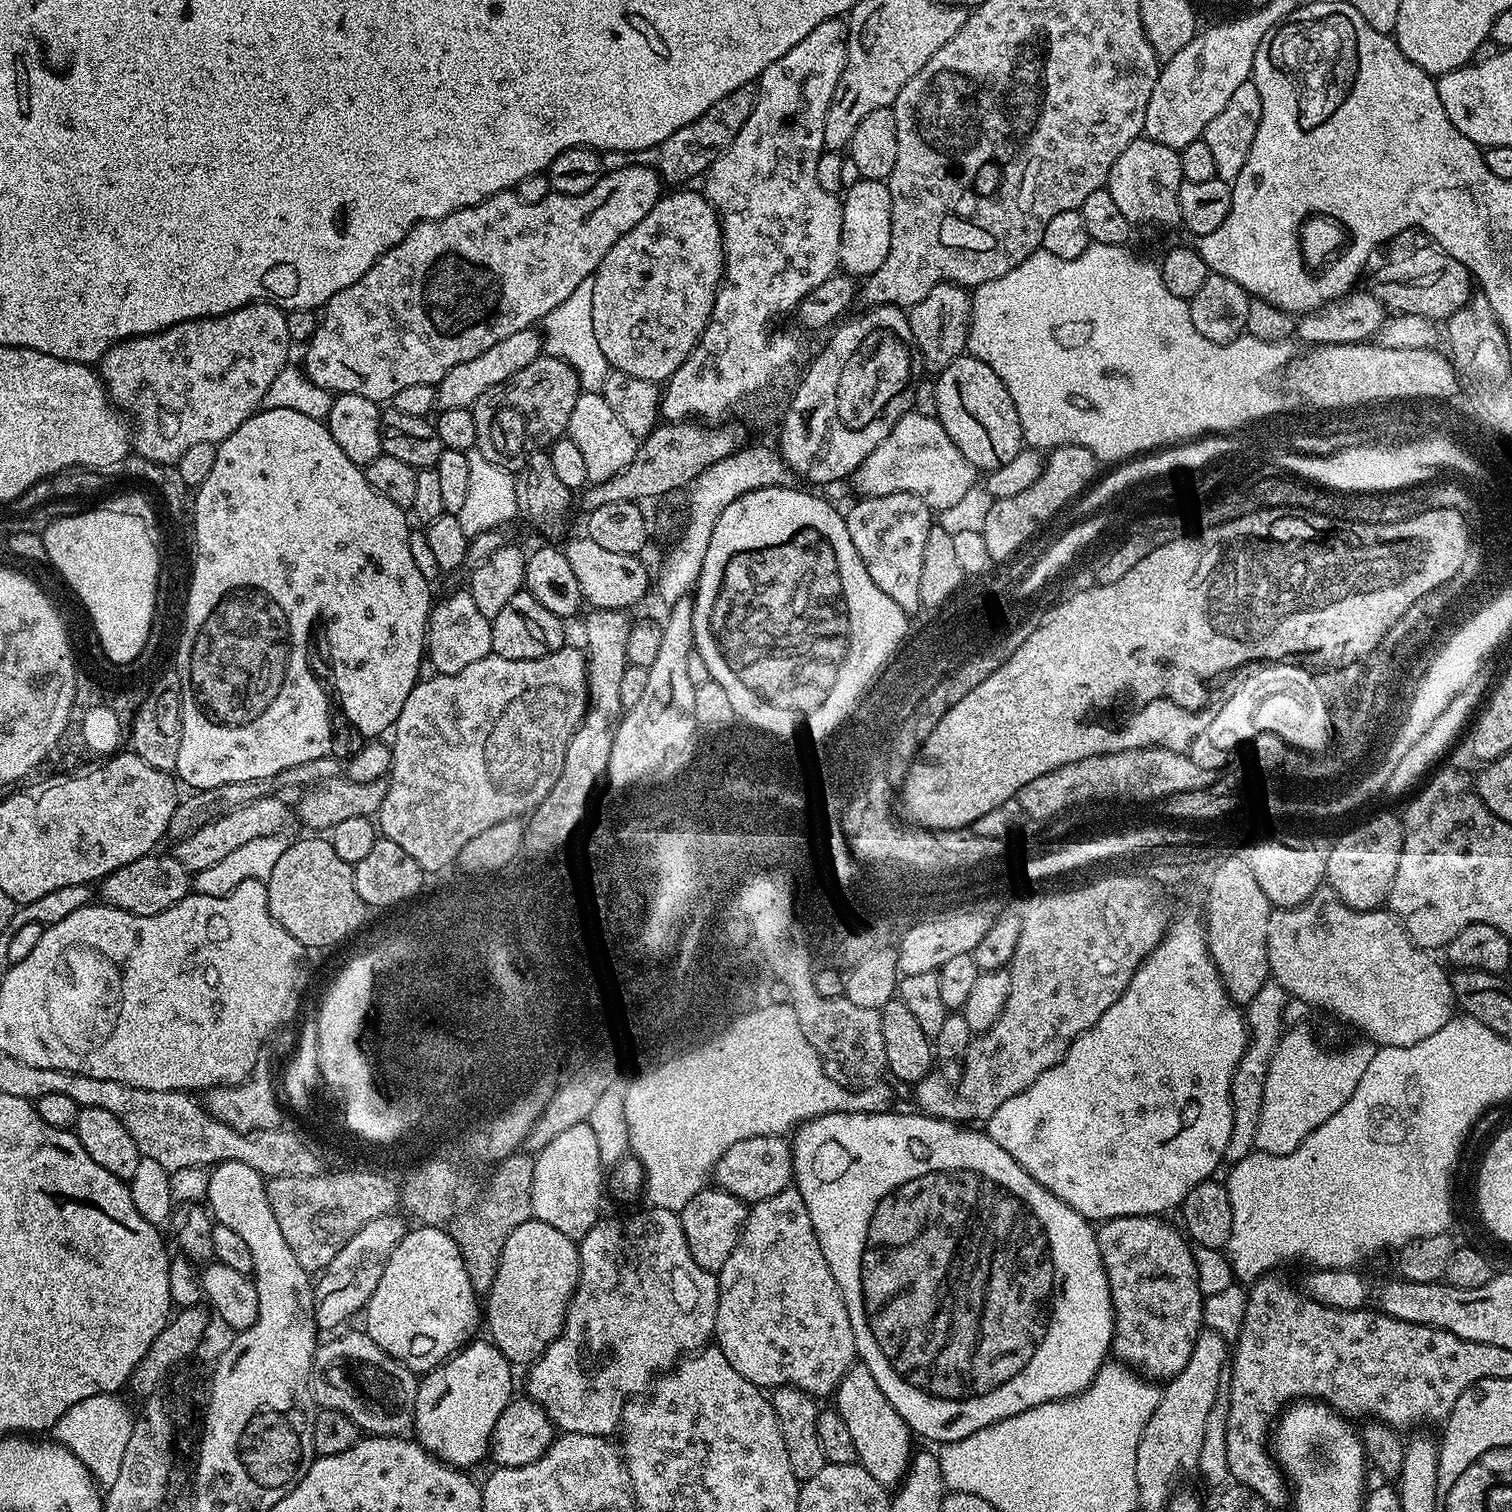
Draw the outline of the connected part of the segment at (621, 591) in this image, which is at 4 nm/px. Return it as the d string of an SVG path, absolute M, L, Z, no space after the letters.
M587 538L572 540L568 545L563 545L562 550L566 554L566 559L570 561L574 574L578 577L582 598L589 609L615 612L629 610L628 608L634 607L644 595L644 599L649 595L648 568L640 561L639 555L614 554L598 546L598 542Z

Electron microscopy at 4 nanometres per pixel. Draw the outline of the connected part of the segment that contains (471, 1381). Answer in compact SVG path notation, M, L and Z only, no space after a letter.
M469 1343L431 1372L423 1373L416 1390L415 1415L412 1416L416 1443L430 1455L461 1470L471 1469L471 1464L489 1455L498 1414L502 1414L514 1396L513 1365L495 1344L476 1343Z

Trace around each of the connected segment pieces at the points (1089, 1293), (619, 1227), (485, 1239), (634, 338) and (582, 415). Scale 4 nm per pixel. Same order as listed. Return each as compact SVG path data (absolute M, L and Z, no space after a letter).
M916 1110L896 1111L822 1114L799 1125L790 1140L794 1187L802 1194L802 1202L806 1202L810 1222L814 1222L814 1234L818 1234L830 1274L834 1274L834 1282L838 1282L838 1290L846 1302L859 1363L874 1374L878 1390L886 1394L890 1406L898 1410L908 1429L917 1437L933 1440L936 1446L970 1438L970 1434L986 1426L1039 1404L1085 1392L1109 1359L1114 1335L1112 1299L1093 1225L1030 1178L1010 1153L989 1138L987 1131L971 1132L968 1129L971 1127L950 1120L935 1120Z
M651 1206L645 1207L645 1209L645 1212L636 1212L633 1216L622 1217L621 1220L600 1218L596 1225L589 1230L589 1233L578 1241L580 1277L576 1292L572 1295L572 1301L568 1303L564 1328L560 1332L559 1338L550 1342L548 1349L527 1369L527 1372L529 1371L527 1399L540 1405L548 1415L548 1419L561 1433L573 1432L574 1434L611 1437L617 1431L620 1416L624 1413L624 1405L629 1397L639 1397L653 1383L654 1377L671 1369L681 1359L682 1354L695 1353L713 1339L716 1330L716 1315L718 1314L718 1290L720 1289L717 1277L713 1273L707 1272L702 1266L698 1266L698 1262L694 1262L677 1213Z
M509 1154L499 1161L496 1173L486 1187L479 1193L479 1199L463 1215L455 1218L450 1231L460 1247L464 1265L470 1276L470 1282L477 1293L486 1294L498 1274L498 1262L506 1238L522 1226L522 1222L533 1219L531 1204L531 1184L534 1182L535 1162L531 1155Z
M672 190L610 250L591 277L594 284L593 322L599 349L613 369L634 378L655 382L667 381L696 349L714 310L716 292L724 278L724 239L716 207L703 191Z
M581 391L578 402L574 402L574 410L570 410L566 436L574 442L574 446L578 446L578 451L582 454L584 465L586 465L586 474L593 484L606 482L614 478L614 474L630 466L638 443L636 436L626 430L625 423L610 410L606 398L601 393L586 391Z

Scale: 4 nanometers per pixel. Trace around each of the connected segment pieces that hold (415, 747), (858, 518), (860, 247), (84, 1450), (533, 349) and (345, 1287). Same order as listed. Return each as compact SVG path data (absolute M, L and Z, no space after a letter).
M571 646L529 660L502 658L493 654L482 658L482 662L474 662L466 669L461 668L457 673L449 670L442 674L432 674L429 680L421 679L410 690L410 698L406 698L406 706L402 706L394 731L391 733L392 767L386 776L388 782L386 798L382 798L382 806L378 813L378 828L383 839L398 842L398 846L402 846L402 850L406 850L406 854L410 854L410 858L414 858L414 862L418 862L418 866L425 873L436 872L439 868L446 867L451 860L453 863L459 857L462 846L470 842L470 838L482 834L482 830L490 830L490 826L498 826L498 822L515 820L531 813L543 802L546 794L550 794L554 782L558 782L562 774L568 743L572 741L572 736L584 720L589 707L588 658L581 649L579 652Z
M899 492L885 496L866 496L855 501L852 509L847 509L846 519L850 530L850 542L854 542L854 550L858 550L858 558L866 566L866 574L874 578L874 586L882 590L882 594L894 598L898 606L907 614L921 611L922 605L918 598L918 585L922 579L922 553L926 546L926 534L930 534L934 523L933 509L922 502L914 494Z
M859 180L842 196L842 240L838 246L840 268L853 278L867 278L890 254L892 199L883 180Z
M99 1392L90 1398L82 1398L82 1402L74 1402L74 1406L58 1418L54 1429L55 1443L70 1449L104 1490L118 1479L118 1470L122 1470L122 1458L126 1454L126 1445L130 1443L134 1423L134 1412L120 1398L111 1392Z
M535 327L523 328L518 330L518 334L510 334L510 338L502 338L502 342L494 342L494 346L478 354L478 358L470 358L470 362L454 366L454 370L450 370L446 378L442 378L439 384L435 385L436 408L440 412L445 412L474 407L478 398L486 394L486 390L506 382L540 355L542 355L542 336Z
M396 1215L379 1216L366 1222L366 1226L362 1226L362 1230L358 1230L354 1238L350 1238L350 1242L346 1242L346 1246L342 1246L342 1250L338 1250L338 1254L334 1254L331 1262L319 1273L314 1284L317 1329L336 1328L367 1305L382 1278L382 1270L386 1270L390 1254L406 1231L403 1218Z

